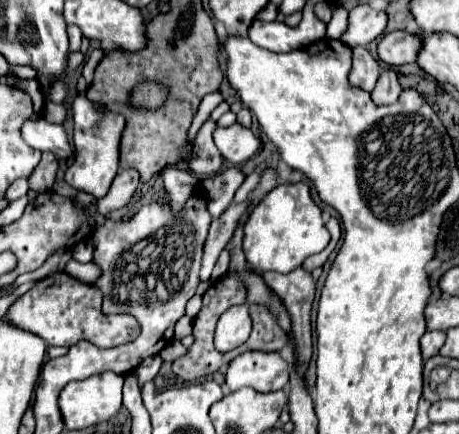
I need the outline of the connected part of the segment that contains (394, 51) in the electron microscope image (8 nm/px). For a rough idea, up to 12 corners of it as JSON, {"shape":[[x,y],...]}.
{"shape":[[405,29],[385,33],[379,59],[389,65],[413,63],[421,35]]}

